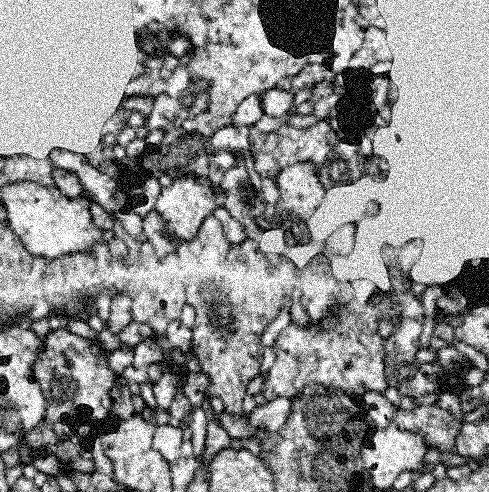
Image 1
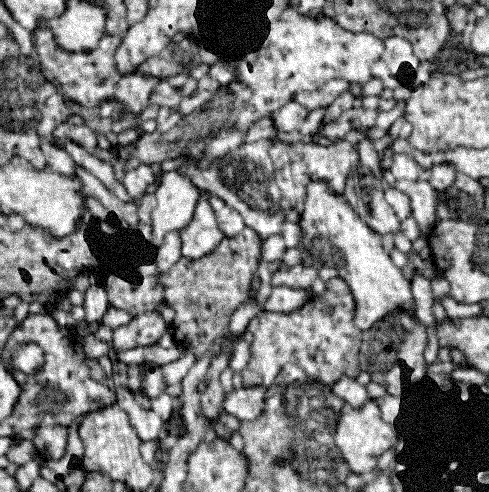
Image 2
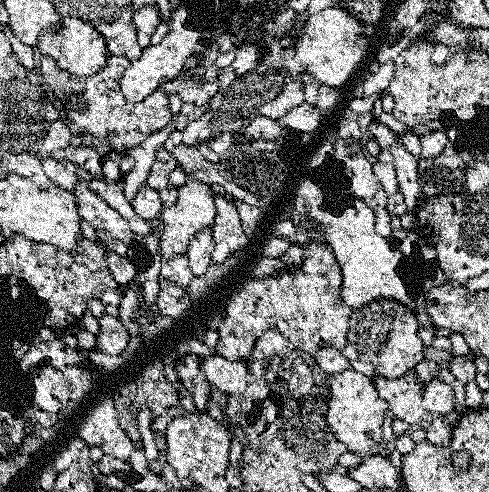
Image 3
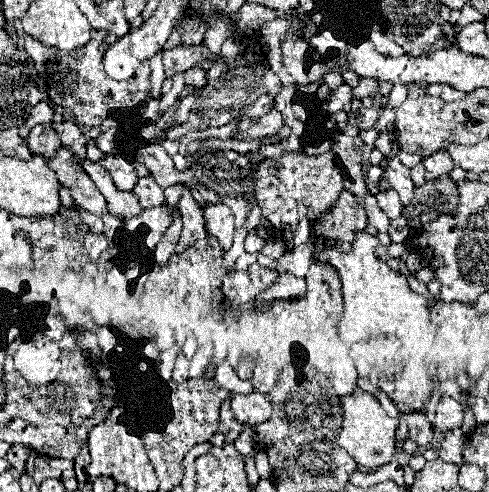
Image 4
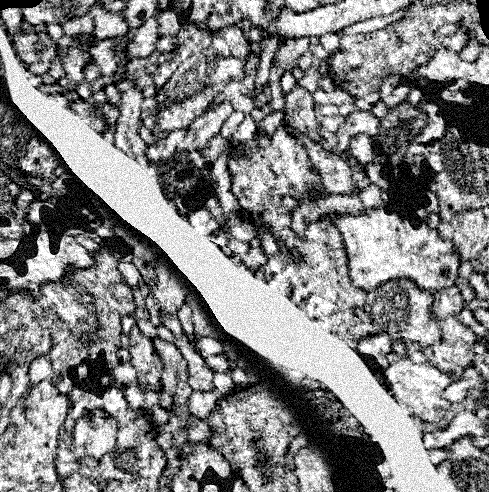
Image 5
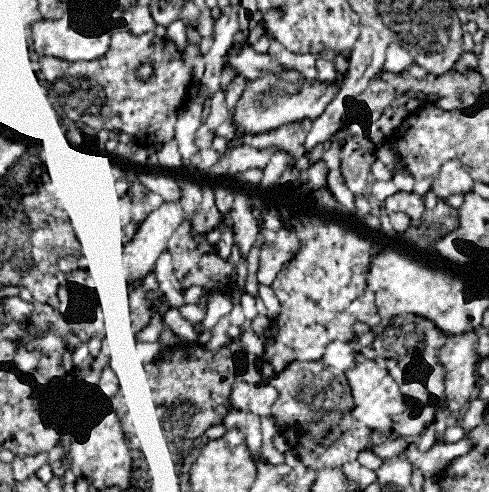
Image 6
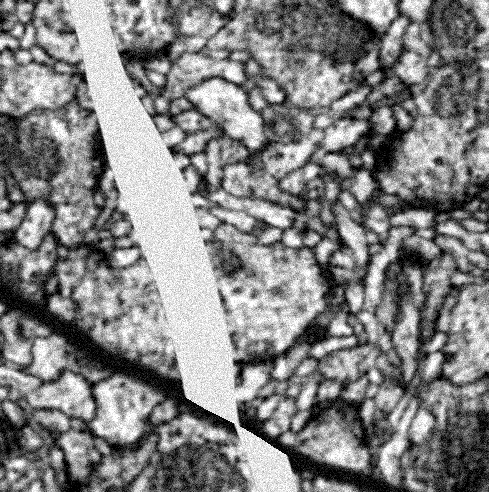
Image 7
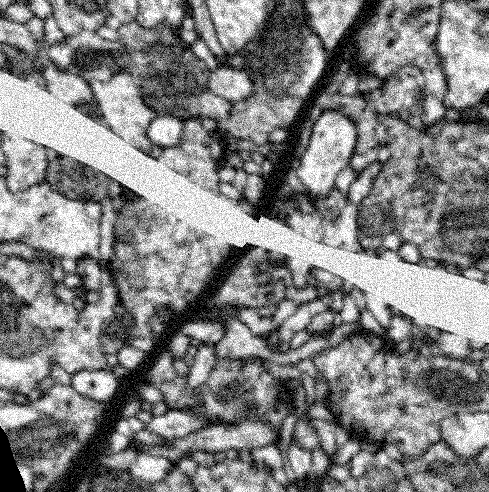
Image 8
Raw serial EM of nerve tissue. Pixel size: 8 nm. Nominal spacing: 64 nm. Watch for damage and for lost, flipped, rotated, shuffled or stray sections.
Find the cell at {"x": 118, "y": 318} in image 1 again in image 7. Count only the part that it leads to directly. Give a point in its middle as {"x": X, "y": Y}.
{"x": 190, "y": 69}

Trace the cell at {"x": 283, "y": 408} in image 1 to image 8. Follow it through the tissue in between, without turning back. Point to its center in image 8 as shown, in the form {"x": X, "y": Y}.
{"x": 233, "y": 84}

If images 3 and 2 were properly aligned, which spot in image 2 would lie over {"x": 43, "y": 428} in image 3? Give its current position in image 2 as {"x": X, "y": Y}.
{"x": 22, "y": 395}

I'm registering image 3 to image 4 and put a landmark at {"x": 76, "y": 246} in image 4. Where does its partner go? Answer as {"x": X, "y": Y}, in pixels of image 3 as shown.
{"x": 96, "y": 272}

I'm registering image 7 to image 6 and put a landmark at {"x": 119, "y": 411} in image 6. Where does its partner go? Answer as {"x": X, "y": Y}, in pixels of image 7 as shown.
{"x": 59, "y": 113}

